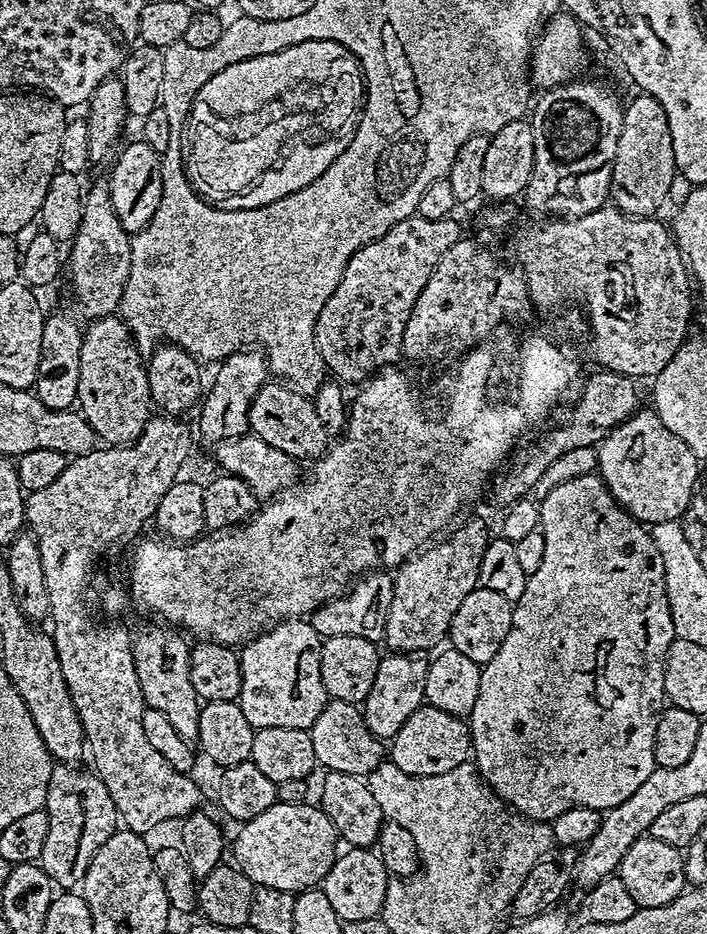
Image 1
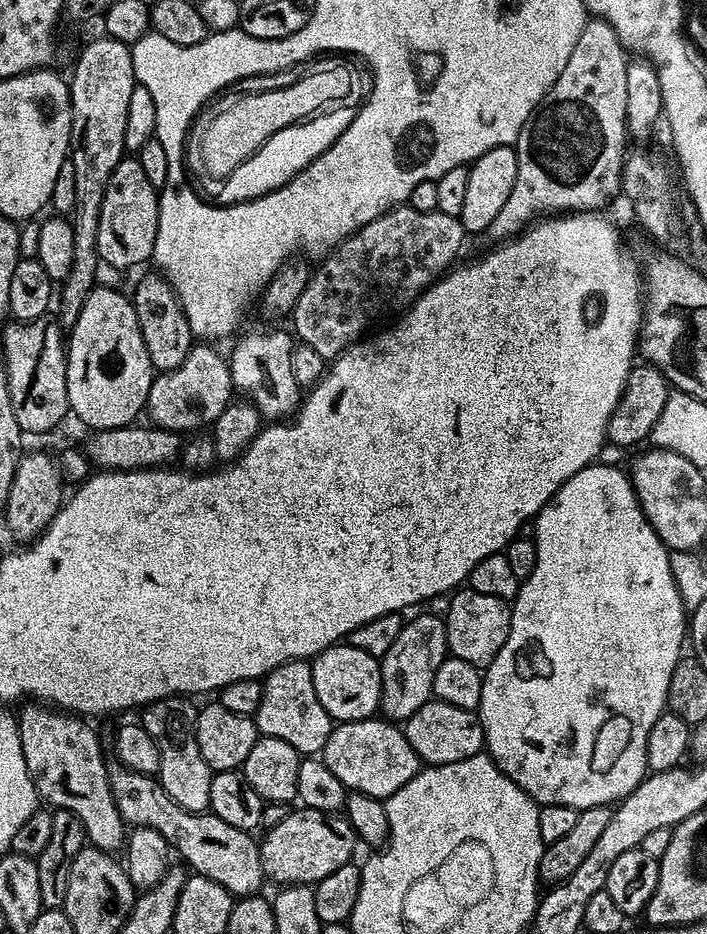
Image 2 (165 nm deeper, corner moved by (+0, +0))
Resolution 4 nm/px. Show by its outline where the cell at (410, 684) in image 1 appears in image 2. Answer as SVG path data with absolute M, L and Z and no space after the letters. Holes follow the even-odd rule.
M416 616L403 625L393 644L379 657L380 699L378 708L389 721L403 722L433 699L432 687L436 665L449 655L448 639L443 619L436 616Z

